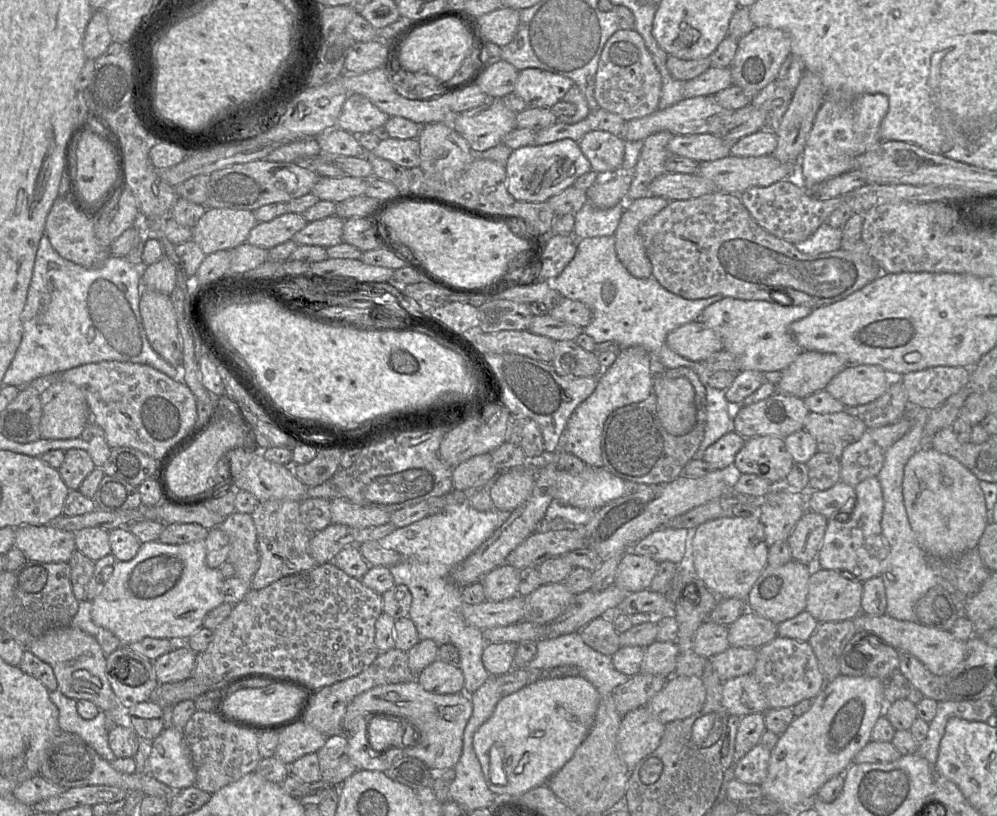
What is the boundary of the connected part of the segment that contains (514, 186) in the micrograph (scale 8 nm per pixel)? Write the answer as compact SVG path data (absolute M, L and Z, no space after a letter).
M562 139L548 144L531 144L512 151L506 163L507 190L519 201L545 202L573 185L575 180L592 170L577 141Z

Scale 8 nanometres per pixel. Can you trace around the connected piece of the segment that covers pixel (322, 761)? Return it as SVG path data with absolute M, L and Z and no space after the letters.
M344 733L329 736L324 746L316 752L321 781L339 787L358 769L347 754L348 739Z

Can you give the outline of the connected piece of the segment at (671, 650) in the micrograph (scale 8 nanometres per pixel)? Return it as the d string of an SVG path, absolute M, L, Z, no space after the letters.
M654 641L645 648L640 673L670 678L675 673L678 646L676 642Z

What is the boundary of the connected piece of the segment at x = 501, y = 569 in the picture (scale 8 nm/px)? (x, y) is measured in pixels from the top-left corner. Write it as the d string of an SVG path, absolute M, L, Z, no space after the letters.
M504 563L480 581L487 601L499 602L518 595L520 570Z

